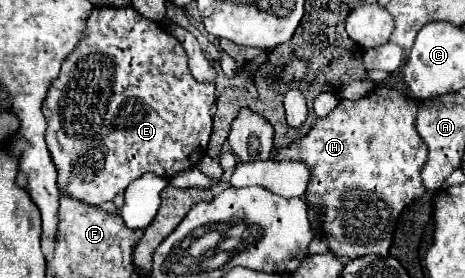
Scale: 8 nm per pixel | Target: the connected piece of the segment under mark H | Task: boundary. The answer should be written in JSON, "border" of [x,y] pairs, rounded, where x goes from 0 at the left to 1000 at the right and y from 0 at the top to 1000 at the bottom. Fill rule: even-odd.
{"border":[[[806,313],[798,335],[789,335],[768,363],[733,356],[729,378],[703,421],[677,435],[660,493],[643,493],[643,507],[634,507],[634,522],[617,522],[617,536],[591,536],[587,558],[591,579],[630,572],[669,594],[669,651],[660,665],[656,723],[690,759],[686,845],[703,860],[708,903],[720,910],[725,924],[763,932],[789,910],[806,910],[819,924],[837,917],[837,888],[845,874],[845,831],[854,795],[862,788],[867,752],[918,694],[905,651],[910,579],[918,572],[918,522],[910,522],[910,500],[892,464],[892,406],[897,406],[892,356],[837,313]],[[776,752],[798,759],[798,766],[785,759],[781,781],[768,781],[768,802],[781,809],[768,817],[763,802],[738,788],[755,766],[781,766]]]}

